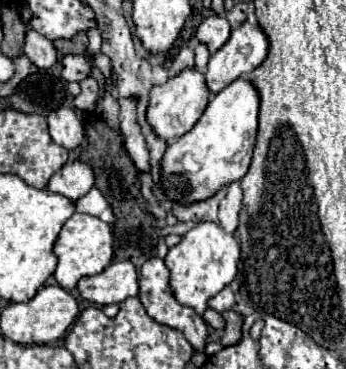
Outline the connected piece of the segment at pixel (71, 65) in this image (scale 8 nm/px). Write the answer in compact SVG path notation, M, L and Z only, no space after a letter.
M65 55L61 65L63 65L61 77L65 81L83 81L85 77L91 75L91 69L93 69L85 55Z

